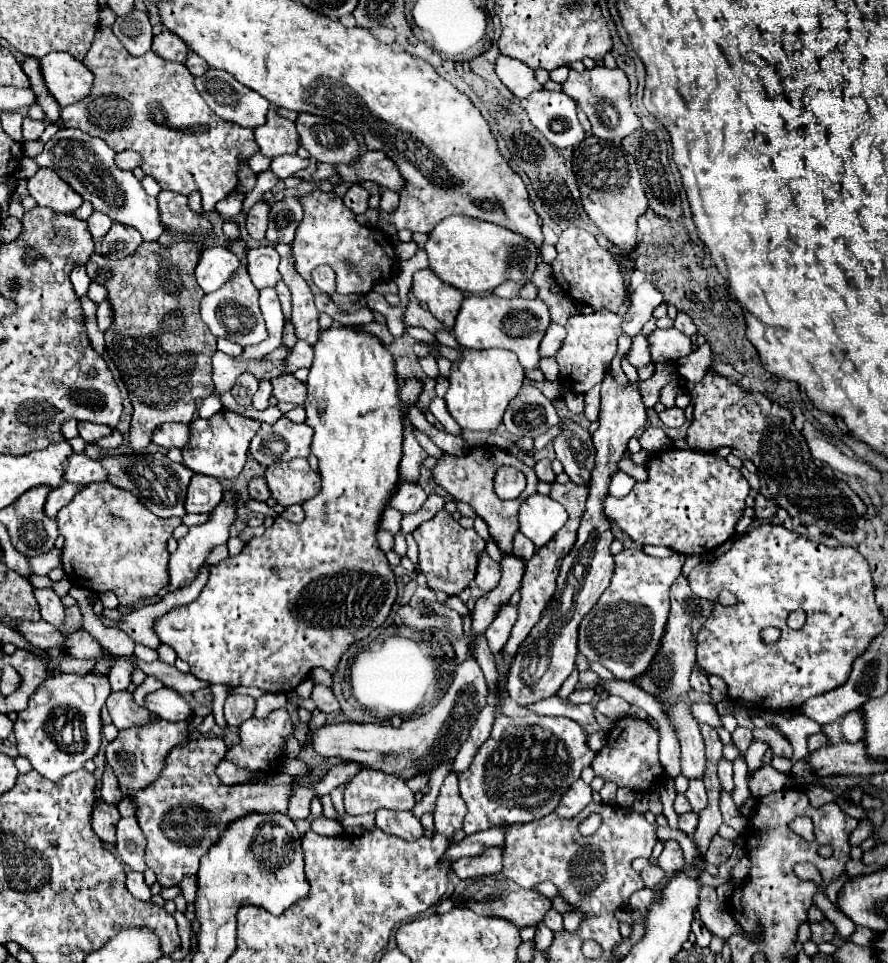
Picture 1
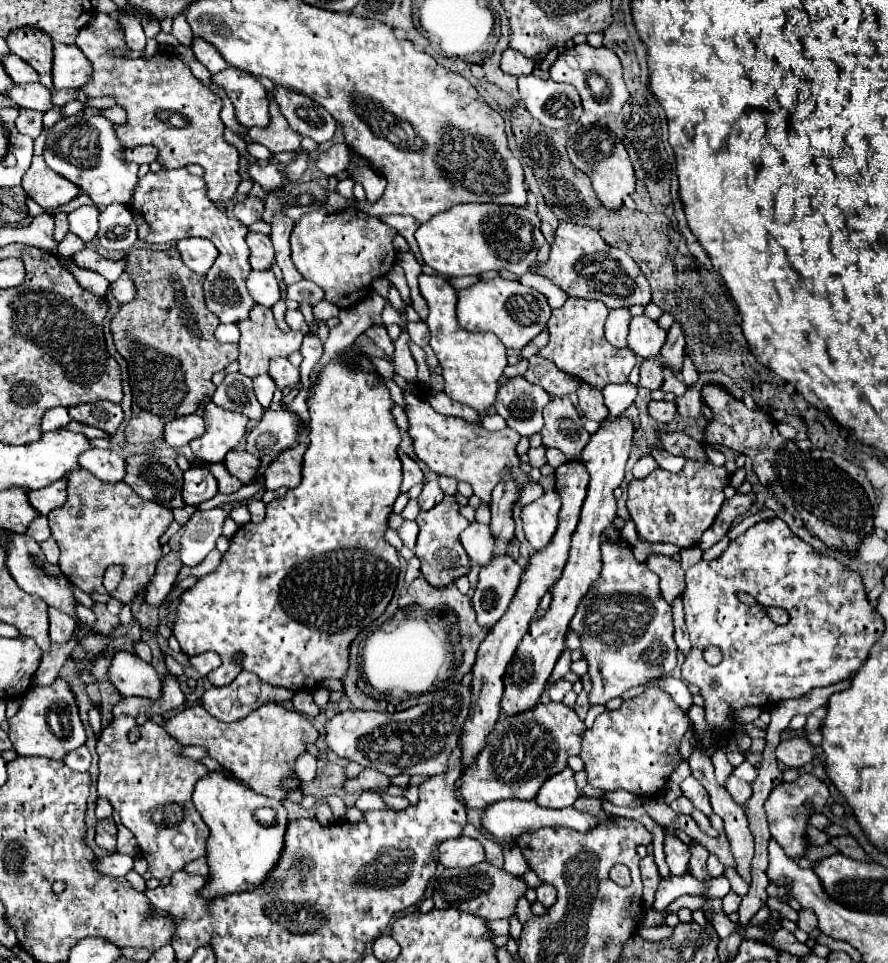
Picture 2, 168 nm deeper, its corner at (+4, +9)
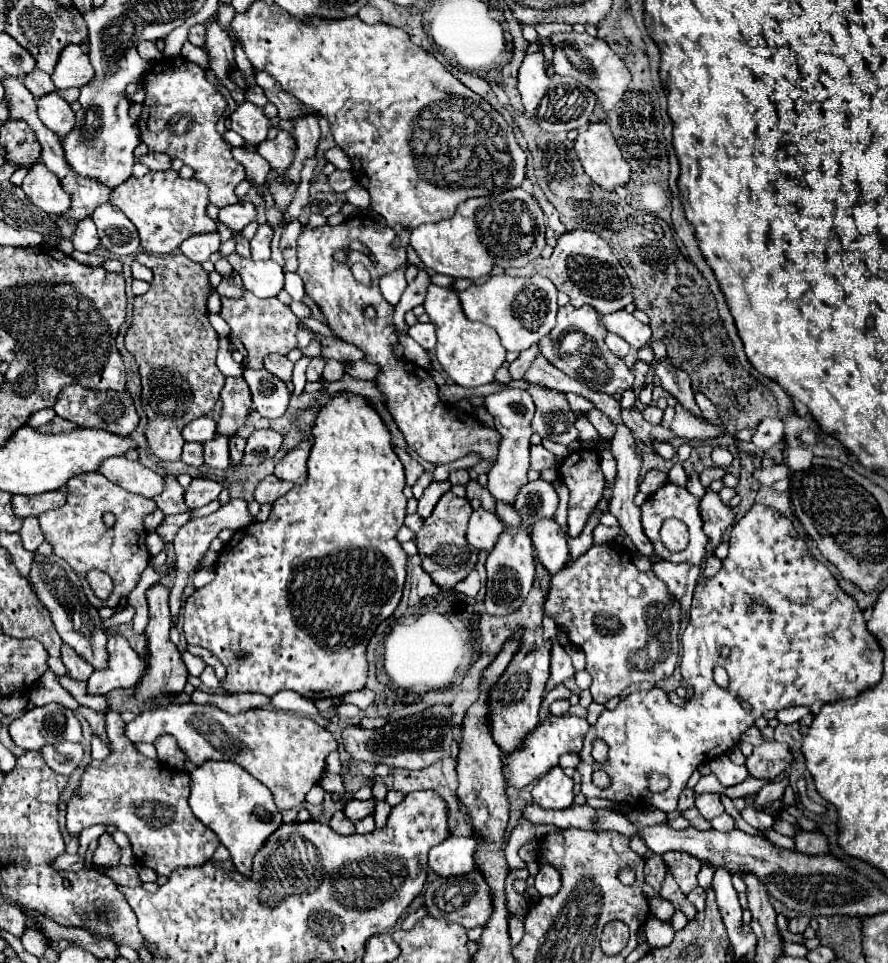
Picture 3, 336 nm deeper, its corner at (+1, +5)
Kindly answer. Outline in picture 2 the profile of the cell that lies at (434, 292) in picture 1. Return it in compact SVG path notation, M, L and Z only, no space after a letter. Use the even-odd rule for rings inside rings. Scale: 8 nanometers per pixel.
M425 275L419 277L421 295L429 305L427 325L431 331L431 349L435 351L439 365L443 367L445 379L445 393L459 403L473 407L479 413L485 413L489 405L495 401L497 395L497 381L507 367L507 349L497 339L495 333L489 331L467 331L459 325L455 315L457 305L457 291L439 275Z

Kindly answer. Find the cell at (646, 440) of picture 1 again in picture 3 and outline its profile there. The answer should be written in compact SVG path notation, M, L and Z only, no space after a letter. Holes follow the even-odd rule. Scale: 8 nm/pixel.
M706 489L706 495L702 497L702 521L704 521L704 533L708 537L706 553L712 555L714 549L720 545L724 531L734 523L736 513L730 505L726 505L718 493L712 489Z

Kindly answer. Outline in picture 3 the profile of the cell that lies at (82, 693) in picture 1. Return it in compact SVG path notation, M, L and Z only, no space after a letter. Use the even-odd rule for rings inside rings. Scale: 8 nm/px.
M48 703L44 707L32 707L14 719L10 737L24 751L40 751L60 741L78 743L82 739L82 729L70 709L60 703Z

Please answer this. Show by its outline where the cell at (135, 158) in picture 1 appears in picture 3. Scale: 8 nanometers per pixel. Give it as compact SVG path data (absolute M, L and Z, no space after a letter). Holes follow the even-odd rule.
M146 153L146 155L142 155L142 157L138 157L138 163L142 163L142 165L146 165L148 169L152 169L152 171L164 171L164 169L170 169L170 157L168 155L164 155L164 153Z

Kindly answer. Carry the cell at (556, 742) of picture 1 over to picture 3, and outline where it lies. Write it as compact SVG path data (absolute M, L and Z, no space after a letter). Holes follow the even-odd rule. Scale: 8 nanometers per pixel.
M548 715L546 719L542 719L540 725L522 739L522 745L506 757L504 777L506 777L508 787L514 787L514 789L520 791L526 785L530 785L532 781L546 775L552 767L556 767L560 755L580 753L582 751L582 739L584 739L588 727L590 725L588 725L586 719L580 719L580 717L574 717L574 715L560 715L560 717Z

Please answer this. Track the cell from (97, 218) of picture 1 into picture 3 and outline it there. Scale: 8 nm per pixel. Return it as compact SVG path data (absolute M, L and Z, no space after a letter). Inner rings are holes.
M90 217L82 219L74 231L74 237L72 237L72 243L74 243L74 249L82 251L82 253L92 253L98 245L98 233L96 233L96 227L94 227L94 221Z

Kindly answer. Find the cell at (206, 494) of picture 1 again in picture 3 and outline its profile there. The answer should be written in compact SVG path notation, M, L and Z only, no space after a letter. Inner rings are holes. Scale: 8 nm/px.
M196 477L192 479L190 487L184 493L184 501L190 509L198 509L208 505L210 501L214 501L222 491L222 485L218 481L212 479L204 479L204 477Z

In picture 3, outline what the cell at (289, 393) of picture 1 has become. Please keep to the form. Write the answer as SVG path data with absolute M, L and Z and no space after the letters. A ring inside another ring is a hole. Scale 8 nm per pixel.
M268 355L264 359L264 369L270 371L272 375L276 375L278 379L282 379L284 383L288 383L288 381L292 381L294 363L282 355Z

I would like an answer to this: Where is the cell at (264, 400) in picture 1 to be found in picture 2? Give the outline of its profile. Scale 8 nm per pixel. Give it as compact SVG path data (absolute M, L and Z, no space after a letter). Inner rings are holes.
M257 375L257 377L253 377L253 389L255 389L257 401L259 401L261 407L267 411L269 405L271 405L273 393L275 393L275 389L277 389L275 381L273 381L269 375Z

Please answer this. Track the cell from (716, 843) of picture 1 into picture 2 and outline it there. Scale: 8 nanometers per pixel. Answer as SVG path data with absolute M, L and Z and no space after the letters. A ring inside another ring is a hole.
M695 809L695 811L691 813L691 817L693 817L693 819L695 819L695 823L699 825L699 829L701 829L703 833L707 833L709 837L717 837L717 835L719 835L719 833L717 833L717 831L711 827L709 819L707 819L707 817L705 817L701 811L697 811L697 809Z

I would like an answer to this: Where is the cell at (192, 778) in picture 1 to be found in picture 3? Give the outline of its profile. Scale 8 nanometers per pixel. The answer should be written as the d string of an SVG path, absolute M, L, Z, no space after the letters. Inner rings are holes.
M108 711L106 731L110 755L104 761L92 761L86 769L80 789L68 803L68 833L78 837L82 829L96 823L114 825L130 837L136 861L166 877L178 867L196 867L210 861L220 843L214 831L198 821L188 805L190 775L170 769L158 759L144 757L126 739L124 729L126 721L120 713Z

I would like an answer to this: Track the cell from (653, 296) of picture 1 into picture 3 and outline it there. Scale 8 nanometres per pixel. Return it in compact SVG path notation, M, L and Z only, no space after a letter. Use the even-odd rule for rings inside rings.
M608 333L608 335L606 335L606 345L608 345L608 349L610 349L614 355L618 355L618 357L626 357L626 355L630 353L630 345L628 345L622 337L618 337L618 335L614 335L614 333Z

